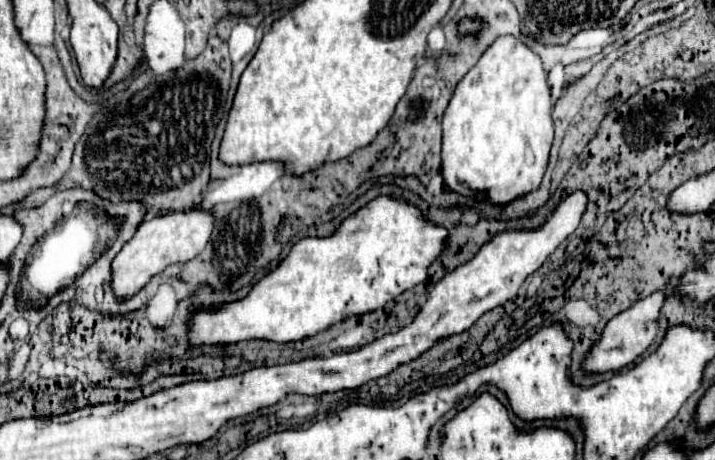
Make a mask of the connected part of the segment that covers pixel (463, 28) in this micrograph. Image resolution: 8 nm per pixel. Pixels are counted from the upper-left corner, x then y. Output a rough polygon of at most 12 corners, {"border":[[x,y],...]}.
{"border":[[464,18],[458,22],[460,34],[478,34],[480,18]]}

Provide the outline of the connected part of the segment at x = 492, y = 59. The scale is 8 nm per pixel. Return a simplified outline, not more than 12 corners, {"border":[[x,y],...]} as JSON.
{"border":[[500,36],[442,120],[450,192],[538,190],[554,138],[542,60]]}

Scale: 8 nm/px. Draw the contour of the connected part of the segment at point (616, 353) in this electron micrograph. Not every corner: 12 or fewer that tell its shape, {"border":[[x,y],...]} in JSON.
{"border":[[666,292],[610,318],[586,374],[632,364],[652,344]]}

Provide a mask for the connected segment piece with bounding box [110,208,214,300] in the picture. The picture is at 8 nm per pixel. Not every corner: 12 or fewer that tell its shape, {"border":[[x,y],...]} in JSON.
{"border":[[206,210],[144,220],[112,260],[118,300],[210,240]]}

